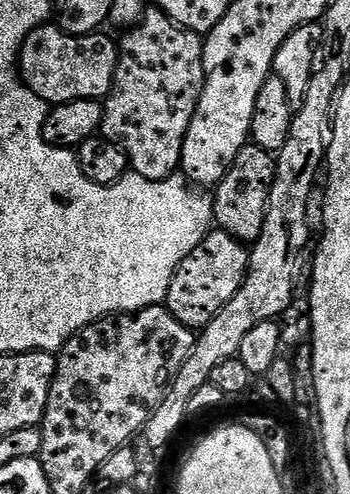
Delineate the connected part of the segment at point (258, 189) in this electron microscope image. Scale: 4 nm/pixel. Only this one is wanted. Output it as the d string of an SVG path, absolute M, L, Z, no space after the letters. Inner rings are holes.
M247 145L240 149L240 153L236 153L236 161L232 161L228 173L218 182L212 195L217 230L227 231L232 238L247 245L258 240L264 229L264 217L277 168L275 156L259 147Z

